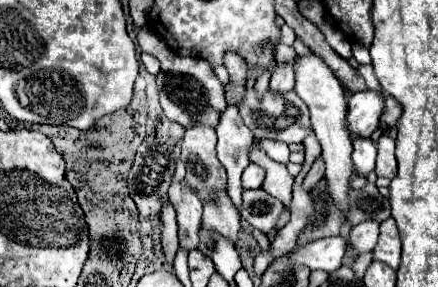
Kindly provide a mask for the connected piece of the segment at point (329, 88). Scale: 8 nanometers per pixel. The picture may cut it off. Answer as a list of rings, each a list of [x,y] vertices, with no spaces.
[[[309,53],[309,55],[299,55],[295,59],[295,93],[307,103],[309,113],[311,113],[313,131],[323,147],[323,159],[327,163],[327,171],[325,171],[327,191],[333,197],[335,205],[343,211],[343,215],[347,215],[347,211],[349,211],[347,193],[351,189],[349,179],[351,179],[351,175],[355,175],[355,167],[351,161],[351,153],[353,153],[351,135],[345,127],[347,101],[345,101],[343,85],[339,83],[335,73],[325,65],[325,61],[321,57],[317,57],[315,53]]]

